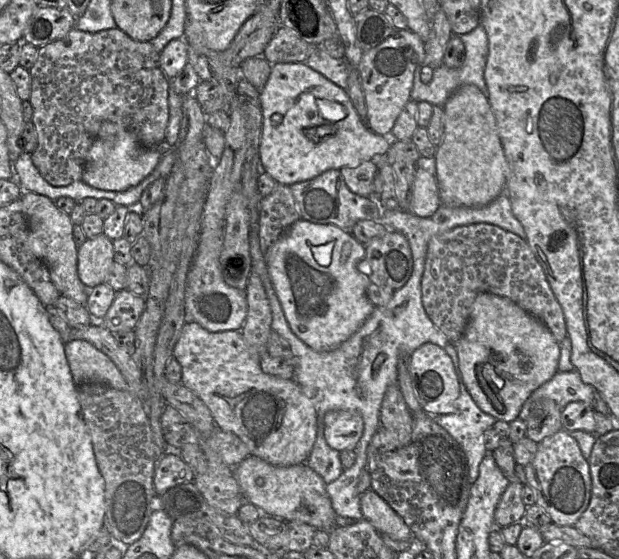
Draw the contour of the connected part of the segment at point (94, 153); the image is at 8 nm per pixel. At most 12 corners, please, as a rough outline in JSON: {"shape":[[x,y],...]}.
{"shape":[[104,121],[81,181],[124,191],[146,178],[162,148]]}

